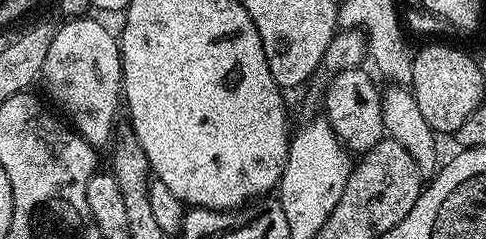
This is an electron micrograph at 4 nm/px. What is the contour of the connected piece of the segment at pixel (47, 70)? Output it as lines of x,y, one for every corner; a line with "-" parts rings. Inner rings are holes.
69,18
62,28
58,27
47,49
47,58
39,77
45,83
45,92
57,103
56,111
71,125
74,132
83,137
94,148
104,149
112,141
114,131
119,123
117,111
123,108
123,89
121,86
121,49
116,35
113,36
97,20
90,18

